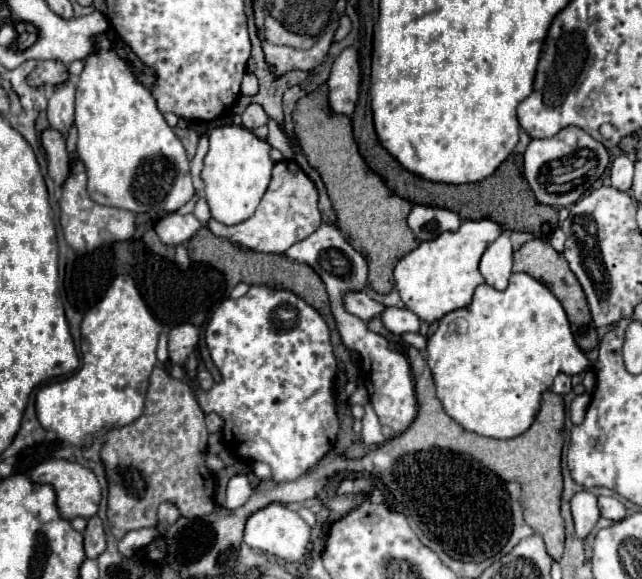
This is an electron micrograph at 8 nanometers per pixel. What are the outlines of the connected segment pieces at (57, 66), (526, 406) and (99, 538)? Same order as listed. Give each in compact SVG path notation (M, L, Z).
M42 60L28 74L28 84L32 88L58 86L58 84L64 84L68 78L70 78L70 72L68 72L64 62L60 62L60 60Z
M512 274L506 290L494 290L488 284L476 288L472 304L446 314L438 330L430 336L426 346L426 362L432 370L436 396L442 402L446 414L454 418L468 432L486 438L516 438L524 434L540 408L542 392L548 390L556 374L580 374L590 362L574 342L570 322L562 304L542 282L528 274Z
M98 516L88 520L88 526L84 530L84 550L88 558L98 558L106 550L106 540L104 540L104 528L102 520Z

